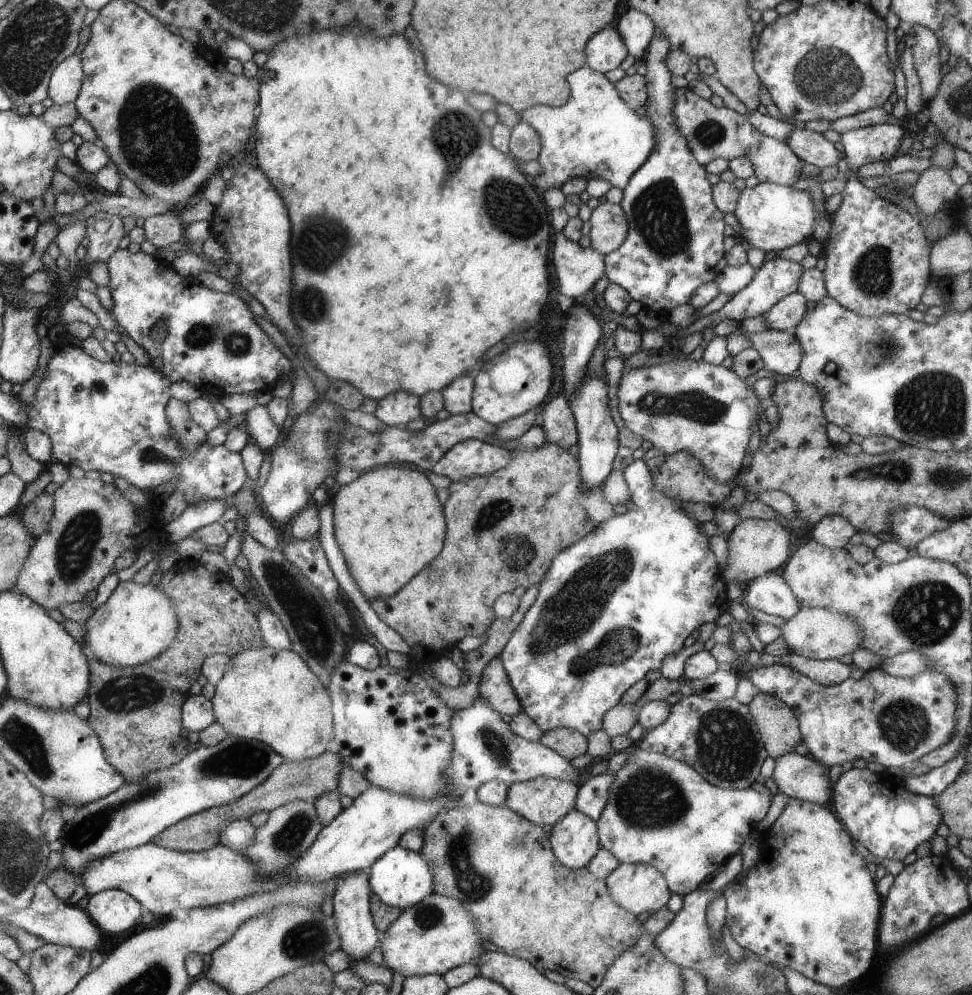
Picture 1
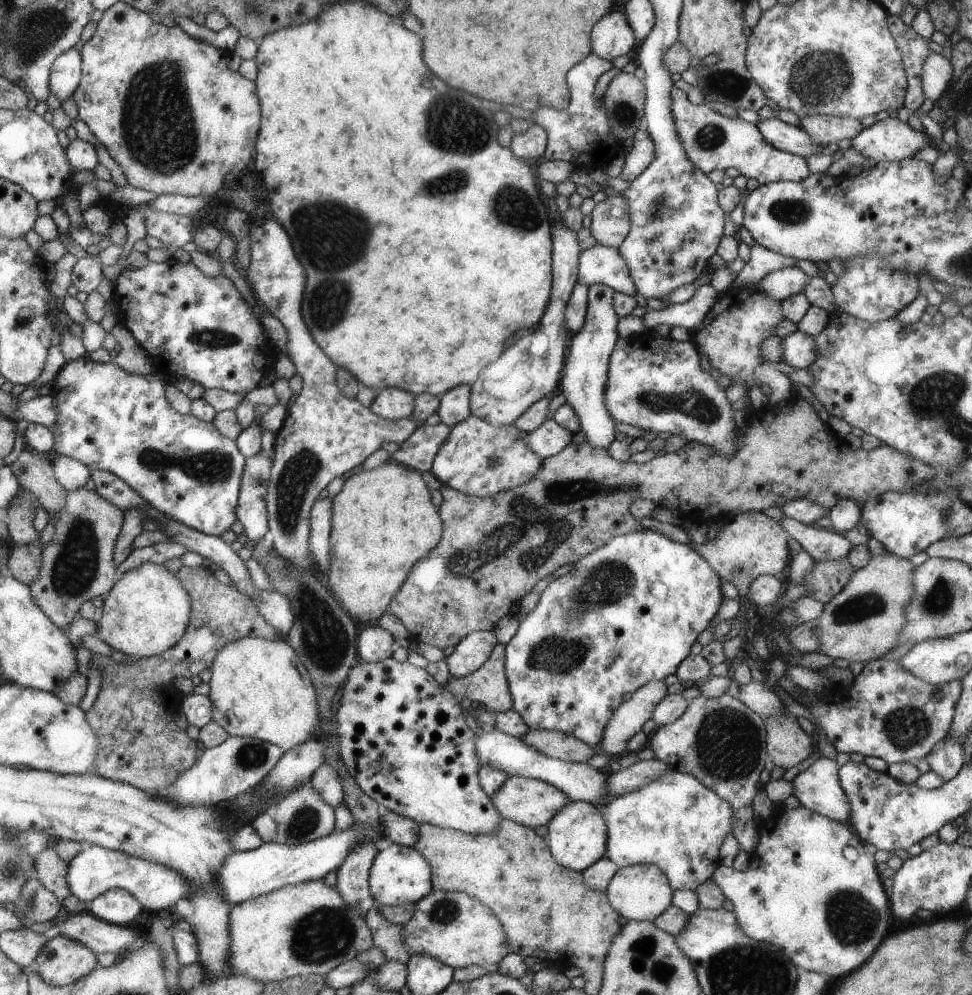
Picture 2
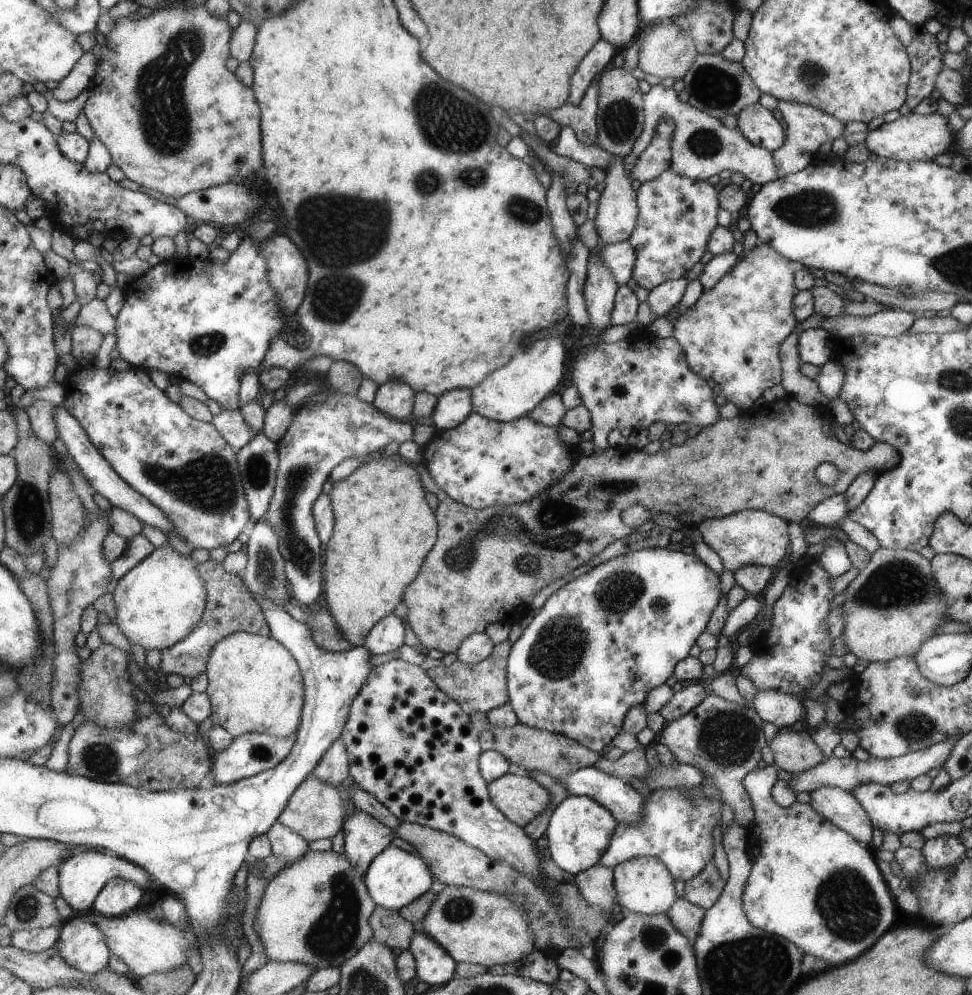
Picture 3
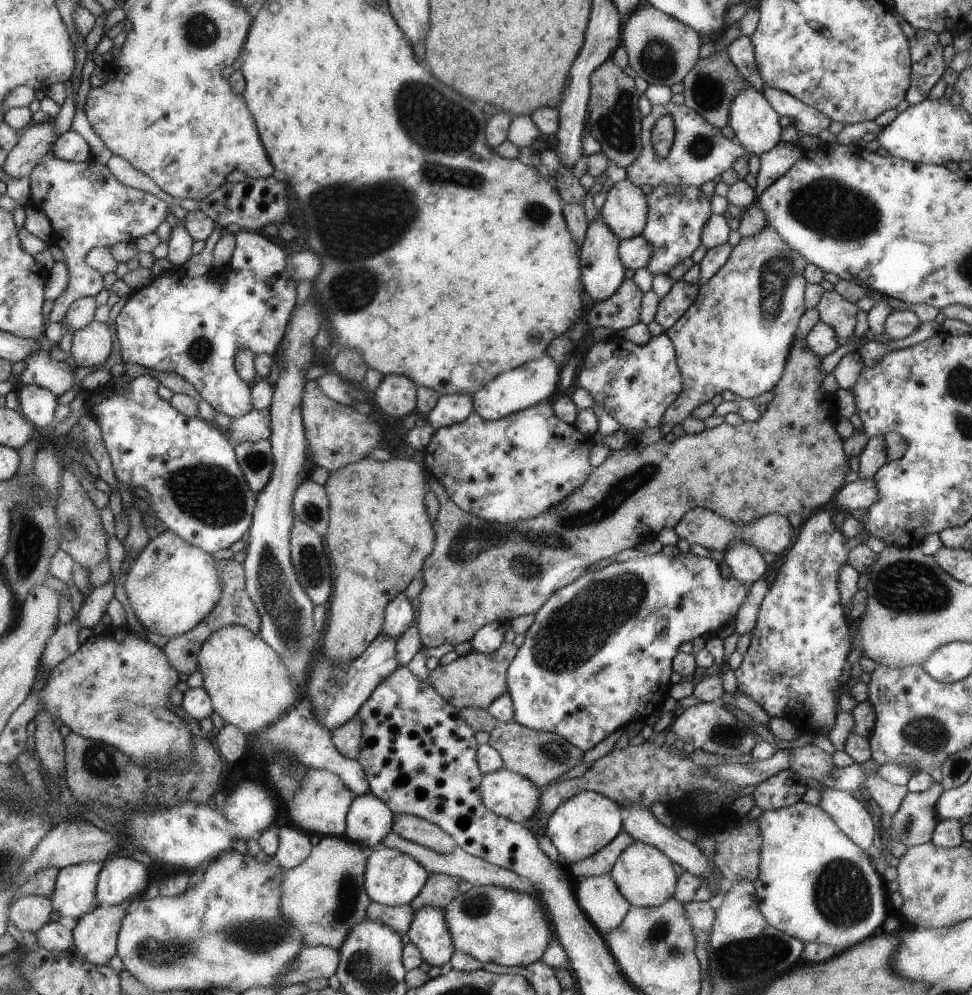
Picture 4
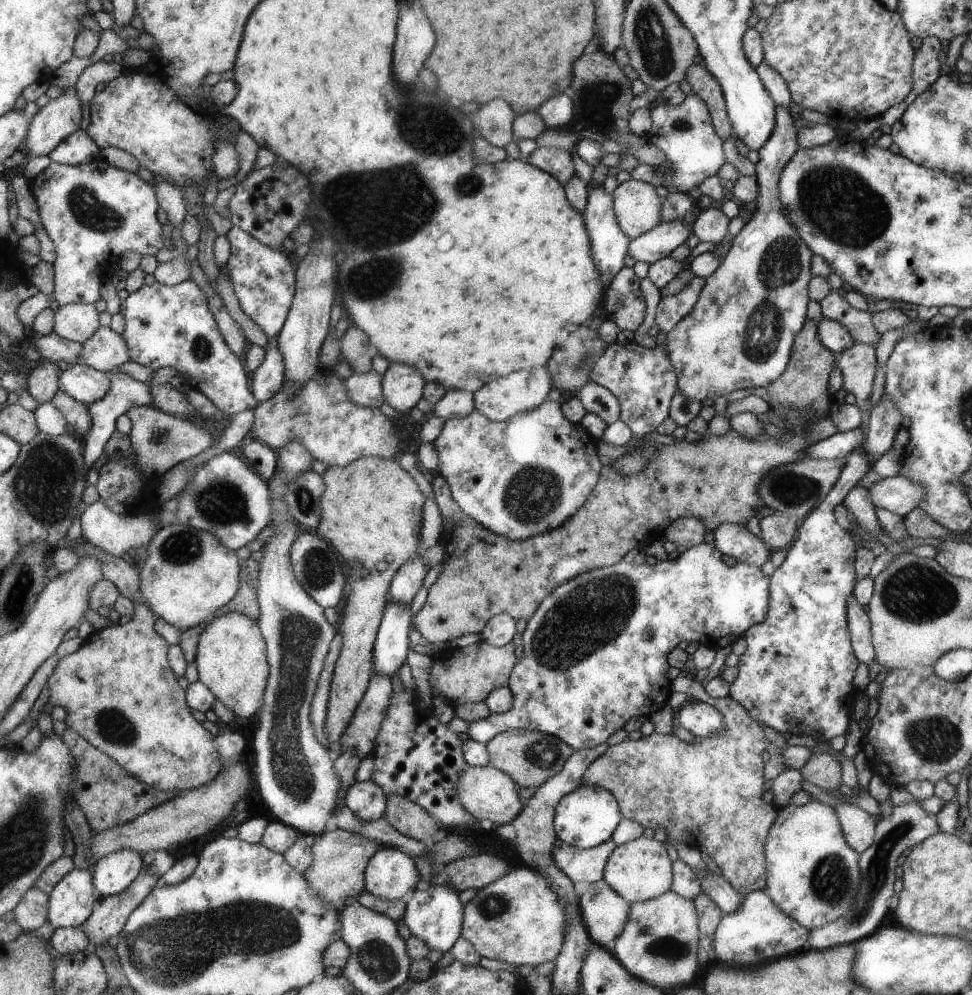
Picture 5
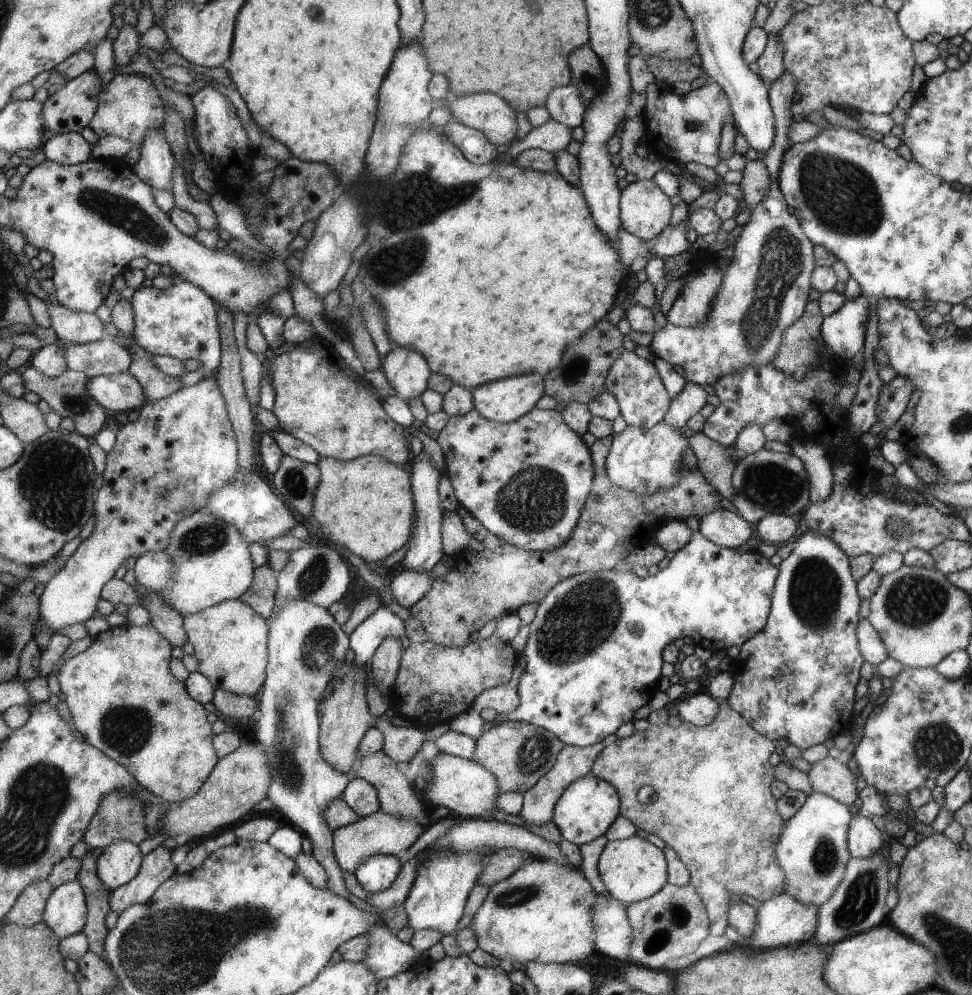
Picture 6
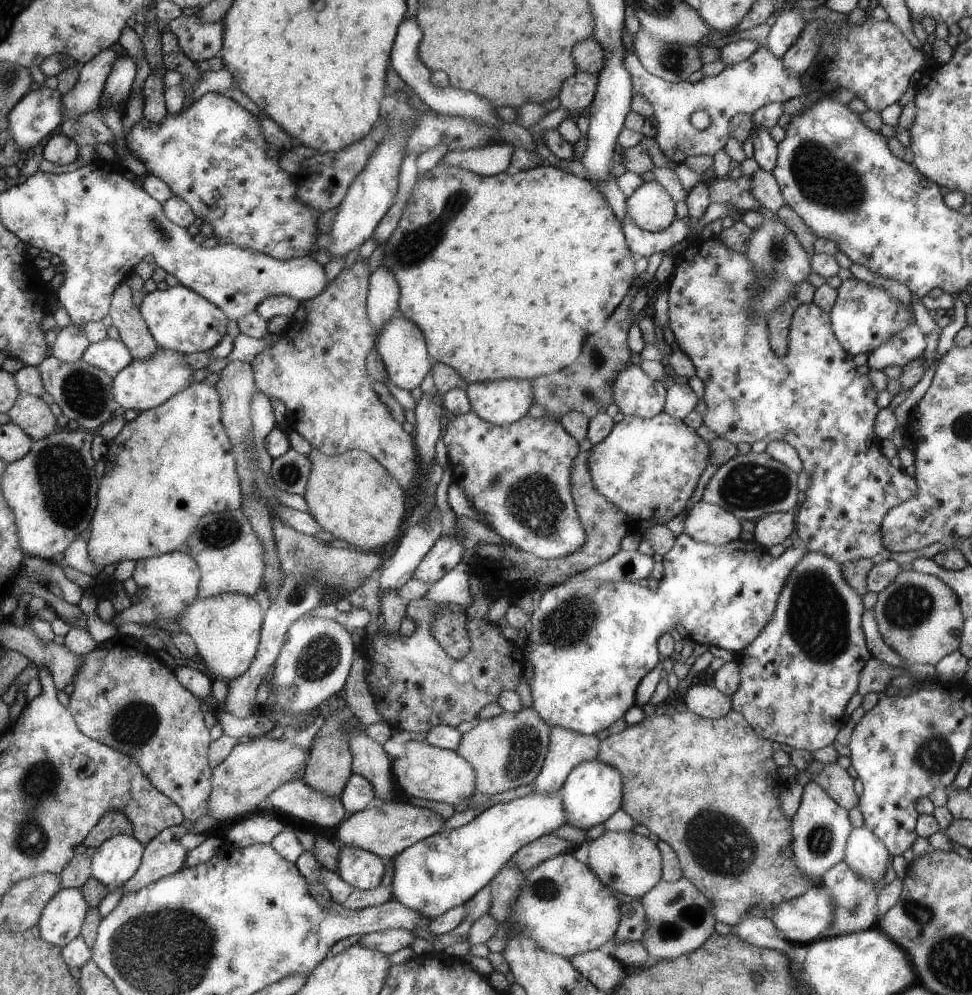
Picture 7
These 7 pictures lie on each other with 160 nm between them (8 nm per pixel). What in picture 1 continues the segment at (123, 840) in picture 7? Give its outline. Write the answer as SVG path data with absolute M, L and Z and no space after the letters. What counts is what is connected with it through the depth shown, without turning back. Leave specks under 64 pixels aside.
M107 889L90 897L87 912L104 932L121 934L133 928L144 906L121 889Z

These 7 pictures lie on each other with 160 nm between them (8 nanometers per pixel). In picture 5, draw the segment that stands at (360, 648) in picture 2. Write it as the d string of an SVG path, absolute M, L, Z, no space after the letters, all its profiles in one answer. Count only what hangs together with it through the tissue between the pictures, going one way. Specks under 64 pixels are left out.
M421 556L407 560L407 564L403 564L399 568L390 583L388 601L409 605L422 585L422 580L427 572L427 564Z

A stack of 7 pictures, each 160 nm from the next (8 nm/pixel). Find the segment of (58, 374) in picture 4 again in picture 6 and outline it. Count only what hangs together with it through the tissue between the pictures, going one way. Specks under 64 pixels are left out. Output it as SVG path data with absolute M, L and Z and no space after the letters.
M130 372L89 377L87 390L89 390L89 396L93 396L93 398L95 398L95 400L97 400L97 402L99 402L108 413L120 411L127 414L128 412L135 410L135 408L143 406L145 400L147 400L141 382L139 382L133 374L130 374Z

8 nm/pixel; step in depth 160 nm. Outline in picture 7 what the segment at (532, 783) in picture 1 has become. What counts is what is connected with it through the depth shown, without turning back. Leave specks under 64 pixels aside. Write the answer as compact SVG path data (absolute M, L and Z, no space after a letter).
M415 740L405 744L405 754L395 758L393 775L396 785L407 796L443 802L452 807L468 800L474 791L475 770L456 751L441 749Z

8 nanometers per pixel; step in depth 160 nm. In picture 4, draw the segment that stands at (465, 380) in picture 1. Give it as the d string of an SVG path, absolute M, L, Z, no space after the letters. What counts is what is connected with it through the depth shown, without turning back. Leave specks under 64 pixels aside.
M469 394L439 395L433 409L424 417L433 430L453 426L465 421L473 412L473 400Z

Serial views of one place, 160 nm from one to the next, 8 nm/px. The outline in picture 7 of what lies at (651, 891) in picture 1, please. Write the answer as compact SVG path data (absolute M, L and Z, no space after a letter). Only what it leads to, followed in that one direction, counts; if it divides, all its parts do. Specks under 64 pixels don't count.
M603 832L601 836L587 842L587 864L609 890L641 898L654 889L662 878L662 852L647 837L629 832Z

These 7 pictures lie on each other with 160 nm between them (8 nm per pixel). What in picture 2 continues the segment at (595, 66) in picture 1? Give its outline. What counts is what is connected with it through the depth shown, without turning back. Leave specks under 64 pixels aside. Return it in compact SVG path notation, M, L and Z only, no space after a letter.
M609 11L595 24L595 34L591 34L590 52L595 53L599 58L611 61L616 56L627 54L633 44L635 44L635 37L625 15L619 11Z

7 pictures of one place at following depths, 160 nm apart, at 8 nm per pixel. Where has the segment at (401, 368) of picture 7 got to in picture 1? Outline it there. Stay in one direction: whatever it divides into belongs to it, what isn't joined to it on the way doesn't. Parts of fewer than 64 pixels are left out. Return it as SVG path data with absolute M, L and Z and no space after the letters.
M403 391L389 393L376 401L372 413L387 427L406 425L410 420L420 416L419 399Z

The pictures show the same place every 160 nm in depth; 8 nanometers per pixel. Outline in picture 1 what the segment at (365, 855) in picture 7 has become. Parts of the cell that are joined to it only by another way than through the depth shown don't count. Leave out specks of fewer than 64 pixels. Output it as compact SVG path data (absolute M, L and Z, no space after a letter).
M398 844L383 853L368 869L368 880L371 891L387 906L398 908L400 911L422 901L433 892L433 872L420 851L410 851Z

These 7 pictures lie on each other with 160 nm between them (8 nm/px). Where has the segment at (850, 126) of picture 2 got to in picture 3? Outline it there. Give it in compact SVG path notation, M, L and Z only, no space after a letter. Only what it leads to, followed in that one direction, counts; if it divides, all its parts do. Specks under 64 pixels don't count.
M778 100L776 108L781 112L787 127L786 140L783 141L783 144L778 149L771 153L777 177L796 173L804 169L813 160L814 155L818 154L817 148L820 144L832 142L834 138L842 134L844 124L814 106Z

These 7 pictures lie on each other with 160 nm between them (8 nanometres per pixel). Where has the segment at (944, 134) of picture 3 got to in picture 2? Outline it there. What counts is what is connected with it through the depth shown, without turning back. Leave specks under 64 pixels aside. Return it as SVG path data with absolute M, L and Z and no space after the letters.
M886 117L861 129L851 139L851 147L878 163L912 157L917 150L929 145L930 140L923 130L913 130L897 117Z

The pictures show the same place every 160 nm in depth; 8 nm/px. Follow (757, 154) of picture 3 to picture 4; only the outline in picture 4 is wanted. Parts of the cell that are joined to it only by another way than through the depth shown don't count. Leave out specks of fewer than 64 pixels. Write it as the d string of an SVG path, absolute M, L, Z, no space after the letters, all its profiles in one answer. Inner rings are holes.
M667 102L666 104L651 104L649 114L640 118L640 142L641 151L629 166L625 166L625 179L634 186L653 188L657 184L671 184L672 186L688 185L700 188L707 181L725 170L731 168L731 164L737 158L749 160L751 154L747 152L736 140L727 140L717 128L711 126L701 115L696 114L684 104L677 105ZM663 114L671 114L675 138L669 148L669 154L665 158L657 158L657 154L651 148L651 128L655 120Z

